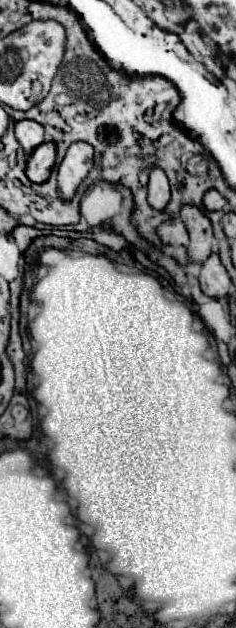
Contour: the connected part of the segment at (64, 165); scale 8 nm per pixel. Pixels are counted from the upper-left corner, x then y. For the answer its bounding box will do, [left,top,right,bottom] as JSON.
[58,141,94,199]

